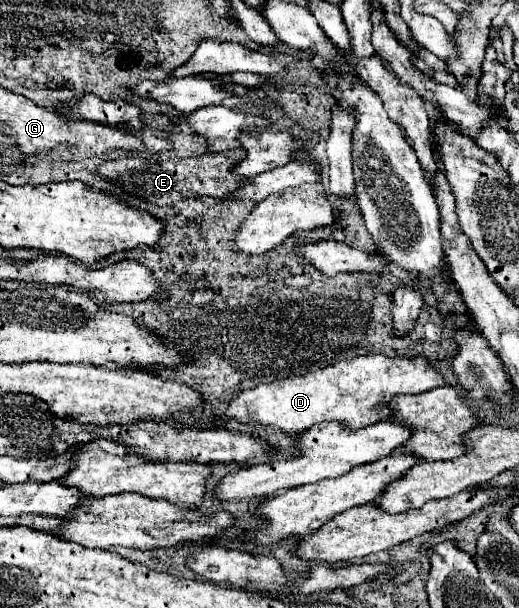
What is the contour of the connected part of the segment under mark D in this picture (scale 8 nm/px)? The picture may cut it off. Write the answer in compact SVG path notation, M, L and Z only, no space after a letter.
M366 354L358 358L346 358L340 360L332 366L326 366L322 370L308 370L308 374L296 374L296 378L284 378L278 382L270 384L260 384L252 390L244 390L238 396L232 398L226 416L238 418L240 422L258 422L258 424L272 424L284 432L292 434L302 434L302 430L308 430L310 426L324 422L324 420L334 420L342 422L346 426L362 428L370 426L378 420L384 420L392 414L390 410L390 400L398 394L420 394L430 388L438 388L444 384L444 378L438 368L430 366L426 356L416 356L416 358L388 358L384 354Z

